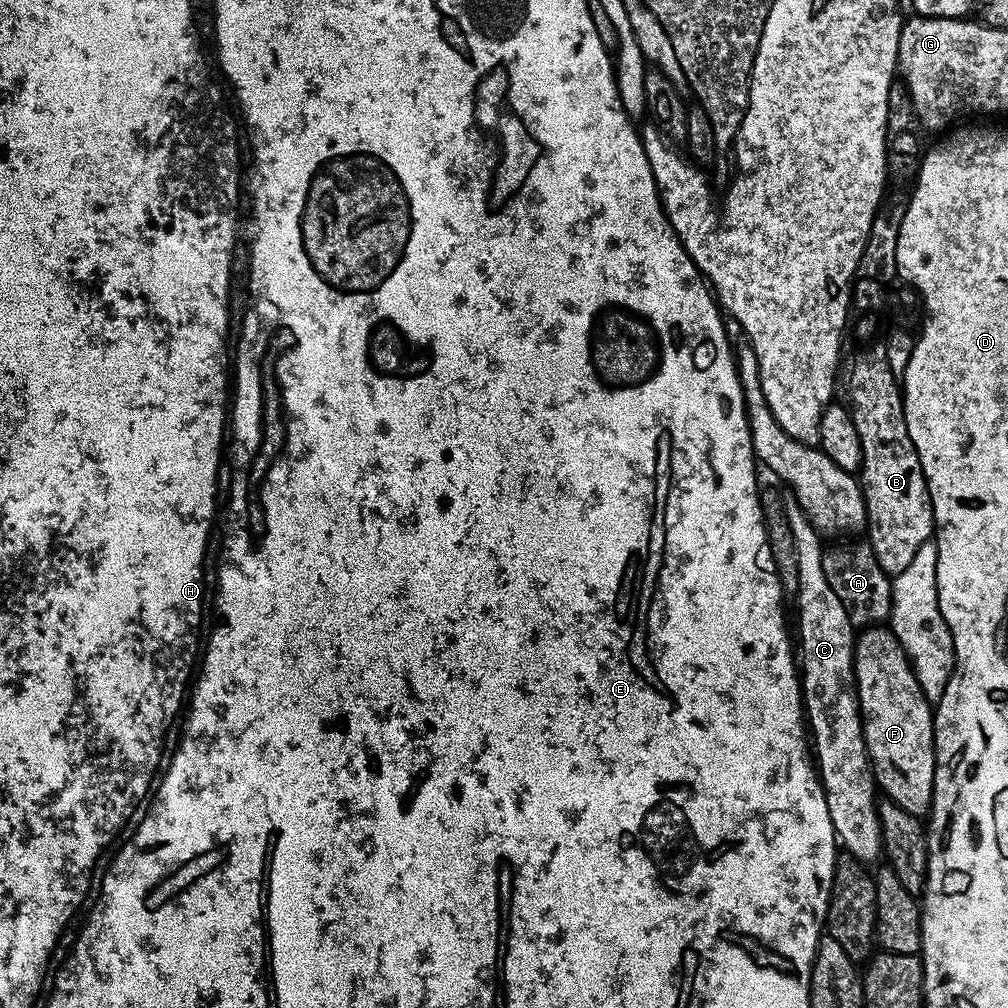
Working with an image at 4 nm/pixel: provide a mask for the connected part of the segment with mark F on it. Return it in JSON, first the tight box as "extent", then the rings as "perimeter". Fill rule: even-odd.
{"extent":[854,627,936,817],"perimeter":[[[891,627],[865,628],[856,636],[854,674],[864,741],[877,789],[902,810],[927,817],[936,769],[936,746],[932,742],[934,708],[922,694],[908,655]]]}

